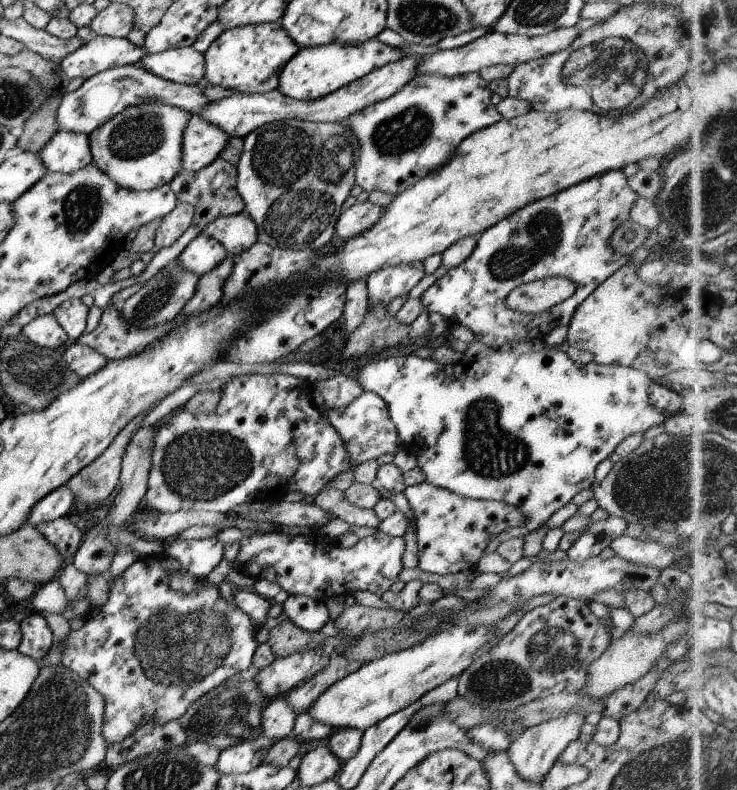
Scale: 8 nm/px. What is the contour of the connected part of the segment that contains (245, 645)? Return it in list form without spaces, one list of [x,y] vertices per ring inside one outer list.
[[[165,551],[159,554],[145,556],[143,558],[135,559],[128,567],[123,569],[118,575],[115,575],[108,581],[107,600],[101,606],[90,606],[84,615],[83,624],[78,630],[72,630],[62,640],[62,651],[60,652],[60,663],[67,668],[70,668],[73,673],[83,680],[87,681],[93,689],[102,697],[104,701],[104,712],[102,716],[102,737],[107,744],[121,742],[130,734],[133,734],[138,729],[139,725],[145,725],[149,720],[155,720],[157,725],[164,725],[169,721],[177,721],[182,714],[187,710],[187,707],[195,702],[203,694],[219,686],[223,681],[226,681],[229,676],[235,676],[241,670],[249,668],[251,664],[251,656],[255,652],[255,648],[262,641],[262,633],[254,634],[254,626],[252,620],[240,609],[236,603],[237,600],[232,595],[233,603],[229,604],[225,598],[219,595],[218,587],[213,583],[206,581],[206,578],[201,580],[204,582],[198,586],[194,591],[184,593],[176,591],[168,587],[168,575],[171,573],[185,572],[179,561],[176,558],[165,554]]]

